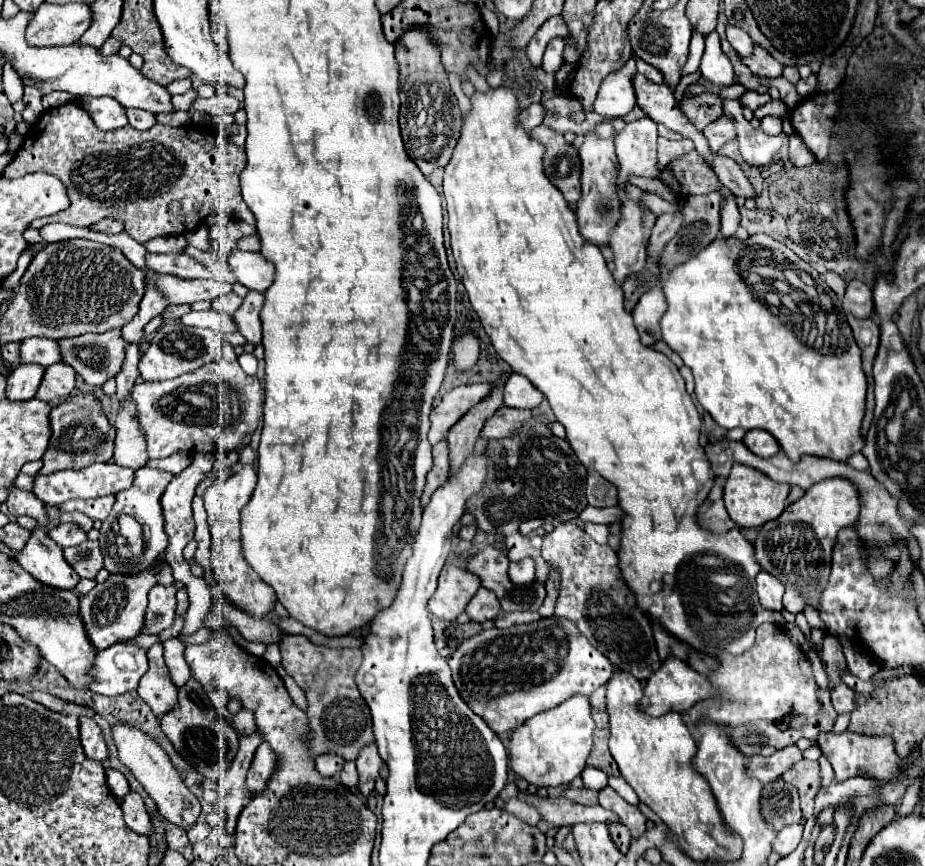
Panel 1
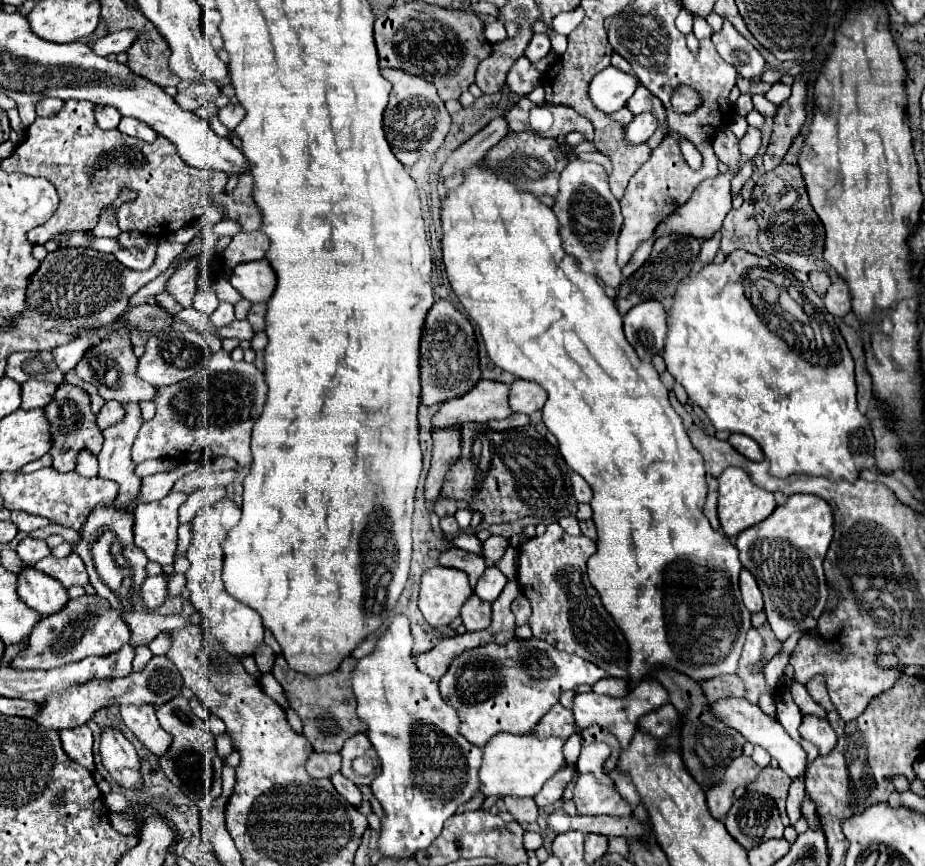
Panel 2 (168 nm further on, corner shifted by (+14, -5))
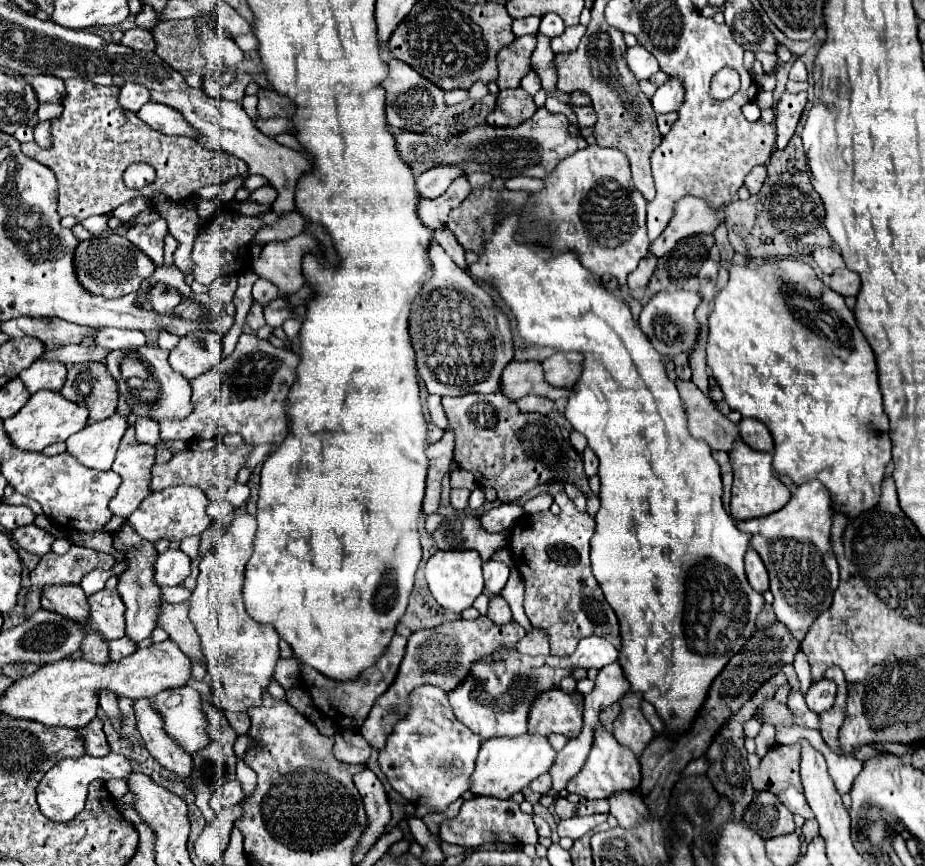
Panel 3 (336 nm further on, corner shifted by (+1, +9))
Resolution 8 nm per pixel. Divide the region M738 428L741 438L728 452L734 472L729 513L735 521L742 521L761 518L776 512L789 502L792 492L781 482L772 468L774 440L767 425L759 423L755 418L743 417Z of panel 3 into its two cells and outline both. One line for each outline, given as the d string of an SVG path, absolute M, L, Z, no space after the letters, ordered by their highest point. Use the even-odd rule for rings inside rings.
M743 417L738 424L738 428L740 429L740 440L750 448L760 452L773 452L774 440L766 424L759 423L755 418Z
M737 440L728 456L734 472L729 513L735 521L761 518L776 512L789 502L792 492L772 468L772 453L760 452Z

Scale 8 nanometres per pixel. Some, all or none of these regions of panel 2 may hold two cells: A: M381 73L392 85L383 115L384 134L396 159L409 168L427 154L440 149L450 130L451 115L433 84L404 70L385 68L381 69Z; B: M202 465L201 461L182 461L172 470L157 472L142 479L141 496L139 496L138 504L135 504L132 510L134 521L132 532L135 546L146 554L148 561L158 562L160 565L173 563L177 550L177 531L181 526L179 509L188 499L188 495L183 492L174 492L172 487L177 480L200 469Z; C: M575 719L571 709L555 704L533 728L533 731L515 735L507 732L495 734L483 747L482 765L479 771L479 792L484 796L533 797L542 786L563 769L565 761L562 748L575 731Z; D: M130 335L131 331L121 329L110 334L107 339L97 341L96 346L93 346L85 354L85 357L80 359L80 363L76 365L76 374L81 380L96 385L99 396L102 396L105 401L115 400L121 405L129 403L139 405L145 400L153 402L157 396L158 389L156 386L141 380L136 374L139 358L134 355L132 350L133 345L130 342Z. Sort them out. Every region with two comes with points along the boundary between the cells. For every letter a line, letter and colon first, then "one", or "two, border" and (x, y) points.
A: one
B: two, border (171, 491), (156, 500), (138, 503)
C: two, border (533, 731), (539, 738), (545, 738), (554, 734), (565, 740)
D: one

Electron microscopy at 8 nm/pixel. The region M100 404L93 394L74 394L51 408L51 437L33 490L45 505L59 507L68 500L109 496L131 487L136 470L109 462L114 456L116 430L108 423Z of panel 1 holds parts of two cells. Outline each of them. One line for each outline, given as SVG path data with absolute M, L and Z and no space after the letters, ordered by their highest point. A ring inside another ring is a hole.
M74 394L68 400L56 402L49 413L51 437L42 457L40 475L82 470L93 463L106 463L113 458L116 430L115 426L108 423L100 404L93 394Z
M93 463L82 470L63 470L51 475L36 475L33 494L45 505L59 505L72 499L93 499L109 496L109 494L122 492L131 487L136 470L122 467L122 465L106 463Z

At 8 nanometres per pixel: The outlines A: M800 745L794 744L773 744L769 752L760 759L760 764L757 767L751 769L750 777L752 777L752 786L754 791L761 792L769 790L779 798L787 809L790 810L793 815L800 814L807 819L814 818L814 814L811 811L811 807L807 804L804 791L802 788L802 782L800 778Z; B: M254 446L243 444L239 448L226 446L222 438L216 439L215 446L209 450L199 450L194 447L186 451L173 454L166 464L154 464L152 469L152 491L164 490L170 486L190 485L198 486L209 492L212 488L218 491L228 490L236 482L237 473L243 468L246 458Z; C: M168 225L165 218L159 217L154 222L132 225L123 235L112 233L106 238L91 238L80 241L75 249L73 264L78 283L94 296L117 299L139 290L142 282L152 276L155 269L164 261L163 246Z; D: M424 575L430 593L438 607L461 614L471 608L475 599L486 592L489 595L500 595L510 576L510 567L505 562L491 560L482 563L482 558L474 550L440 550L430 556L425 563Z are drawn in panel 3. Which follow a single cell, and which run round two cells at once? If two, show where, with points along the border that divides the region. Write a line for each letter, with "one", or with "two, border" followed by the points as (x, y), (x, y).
A: one
B: one
C: two, border (123, 234), (130, 243), (138, 247), (158, 266)
D: two, border (482, 563), (481, 572), (485, 591)

